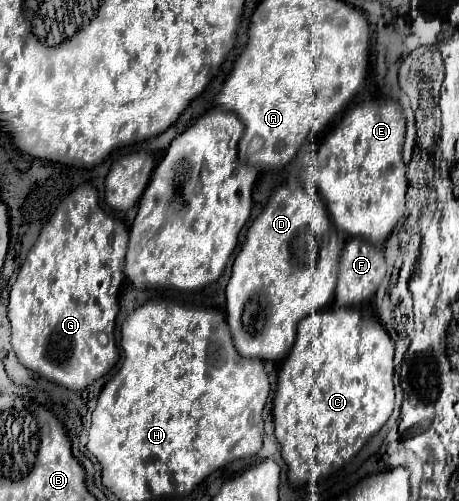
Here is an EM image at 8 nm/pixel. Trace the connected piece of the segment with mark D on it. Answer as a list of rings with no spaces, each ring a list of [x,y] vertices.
[[[281,187],[277,189],[267,207],[263,209],[263,213],[253,221],[253,225],[249,227],[247,231],[247,239],[245,239],[245,245],[241,247],[241,251],[237,253],[235,257],[235,263],[233,263],[233,273],[231,273],[231,279],[227,283],[227,323],[229,323],[229,329],[231,329],[231,335],[233,335],[233,341],[235,341],[235,349],[243,355],[243,357],[259,357],[259,359],[265,359],[265,361],[281,361],[289,355],[291,347],[293,347],[293,341],[297,337],[297,325],[311,313],[323,309],[329,305],[331,297],[333,297],[333,289],[335,289],[335,283],[337,283],[337,265],[339,265],[339,253],[341,253],[341,245],[339,245],[339,237],[333,229],[333,223],[329,221],[329,215],[327,215],[327,209],[323,205],[323,201],[317,197],[317,195],[311,195],[307,193],[303,187]]]

